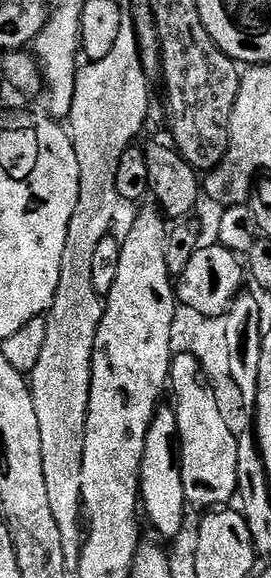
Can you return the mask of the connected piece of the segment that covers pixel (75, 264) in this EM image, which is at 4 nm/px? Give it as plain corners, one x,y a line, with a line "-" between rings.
126,23
113,34
115,46
108,55
99,61
90,61
79,68
76,79
76,93
72,99
72,111
68,118
68,132
74,150
76,163
80,163
80,195
76,211
72,211
72,223
68,223
68,239
64,239
64,255
60,259
60,283
56,287
54,301
45,314
46,334
40,337
37,350
38,362
34,374
29,374
30,393
34,396
36,419
40,419
40,443
44,447
44,483
48,483
48,503
52,503
52,515
56,515
56,527
60,527
60,539
68,547
83,544
84,533
78,530
78,517
83,516
82,504
82,456
84,455
84,435
86,416
90,402
90,372
92,371
92,351
96,331
100,327
103,298
96,291
92,279
92,258
100,239
111,232
114,216
118,213
120,198
116,191
116,167
126,149
135,144
134,137
142,133
146,116
150,113
151,80
142,67
142,56
138,51
138,40
133,24

